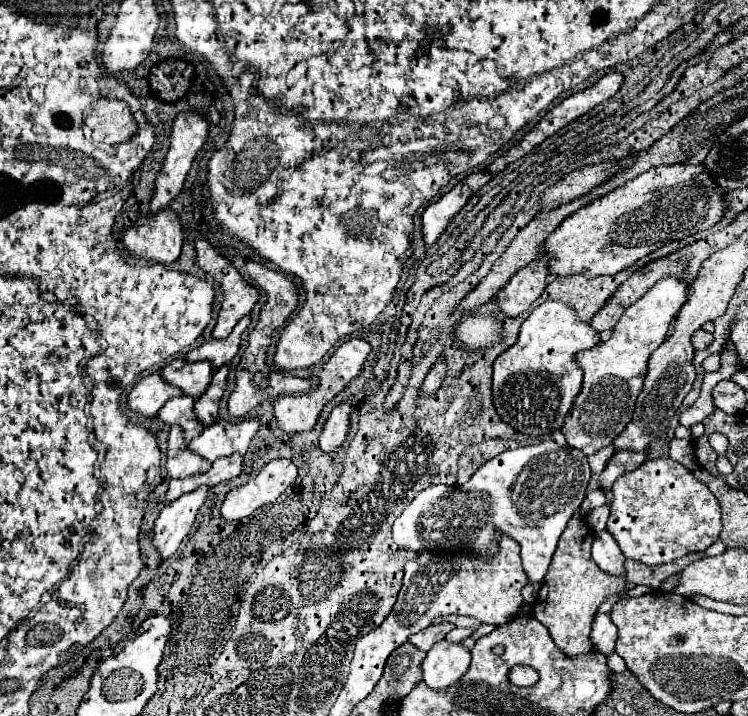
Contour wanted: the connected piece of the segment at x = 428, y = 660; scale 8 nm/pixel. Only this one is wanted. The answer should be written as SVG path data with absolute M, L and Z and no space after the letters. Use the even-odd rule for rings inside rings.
M436 642L420 664L422 680L432 690L444 690L460 680L470 664L470 652L462 644Z

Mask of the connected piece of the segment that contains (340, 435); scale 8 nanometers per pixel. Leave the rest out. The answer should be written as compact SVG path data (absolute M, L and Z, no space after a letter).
M340 402L328 414L328 418L324 422L324 428L322 428L322 434L320 434L320 448L324 452L338 450L342 446L342 442L346 440L350 410L352 410L352 406L348 402Z

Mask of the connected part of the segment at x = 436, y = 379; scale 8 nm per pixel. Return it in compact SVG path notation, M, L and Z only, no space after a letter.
M440 356L436 362L434 362L434 366L428 370L428 374L426 374L426 378L424 378L424 382L422 382L422 386L420 386L420 400L422 398L426 398L426 396L430 396L430 394L434 394L440 386L442 386L442 382L444 382L444 376L446 376L446 364L444 364L444 356Z

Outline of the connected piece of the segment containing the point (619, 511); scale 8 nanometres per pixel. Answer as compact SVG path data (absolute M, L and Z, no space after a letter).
M670 458L646 460L640 468L620 476L610 492L614 500L610 502L608 530L616 536L626 558L648 566L666 564L686 554L706 550L720 536L722 524L716 496L690 470Z

